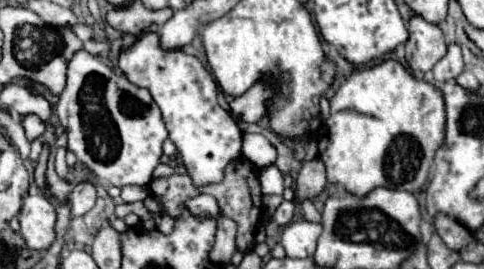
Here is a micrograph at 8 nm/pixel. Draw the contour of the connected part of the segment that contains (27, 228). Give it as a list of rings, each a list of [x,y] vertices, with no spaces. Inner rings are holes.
[[[41,193],[27,195],[23,199],[19,221],[21,221],[21,235],[25,237],[29,249],[45,251],[55,241],[57,213],[53,203],[45,195]]]

